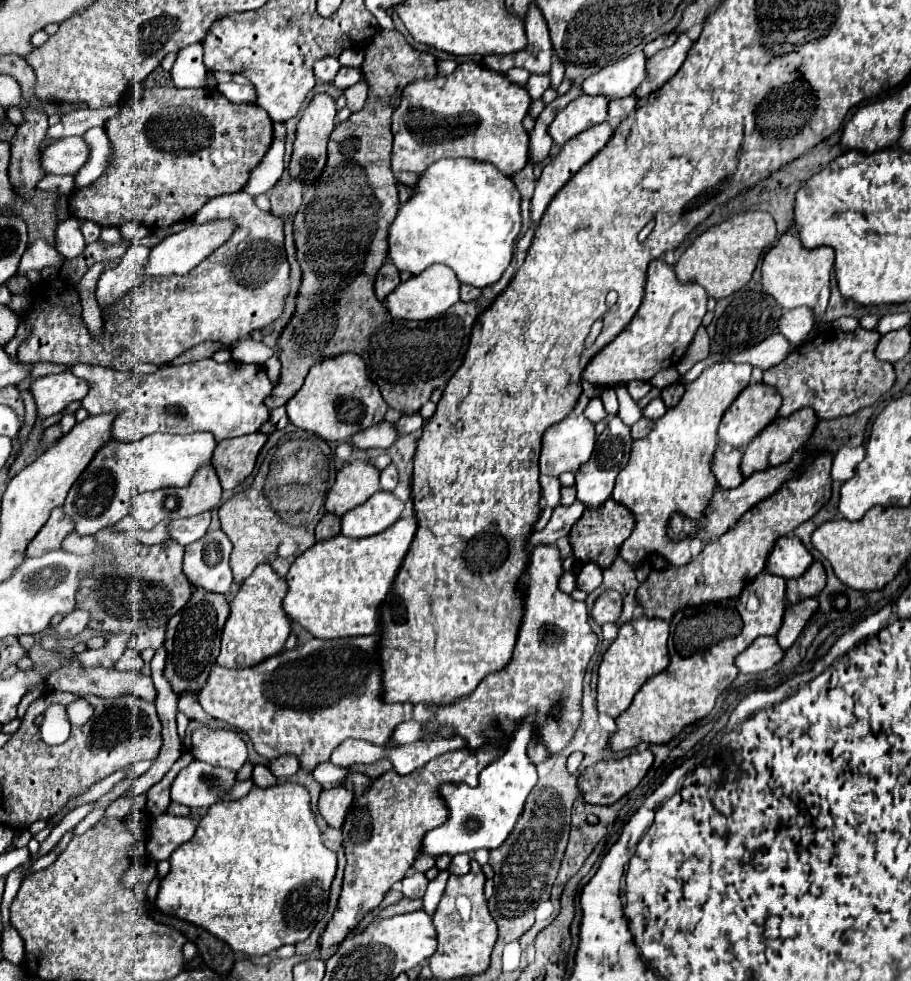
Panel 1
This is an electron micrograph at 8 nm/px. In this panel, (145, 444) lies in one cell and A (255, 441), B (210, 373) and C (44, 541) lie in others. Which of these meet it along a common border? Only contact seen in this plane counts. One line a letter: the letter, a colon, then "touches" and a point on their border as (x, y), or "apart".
A: touches (213, 454)
B: touches (167, 433)
C: touches (69, 517)

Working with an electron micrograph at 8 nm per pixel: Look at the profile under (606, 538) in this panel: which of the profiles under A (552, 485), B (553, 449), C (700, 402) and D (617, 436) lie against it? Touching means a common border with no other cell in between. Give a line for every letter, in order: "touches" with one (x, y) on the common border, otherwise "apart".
A: apart
B: apart
C: touches (633, 517)
D: touches (599, 505)

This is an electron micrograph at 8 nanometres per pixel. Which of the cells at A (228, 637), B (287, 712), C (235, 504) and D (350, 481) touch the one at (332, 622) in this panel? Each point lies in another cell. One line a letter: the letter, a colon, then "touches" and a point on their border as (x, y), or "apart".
A: touches (282, 601)
B: touches (330, 639)
C: touches (297, 557)
D: apart

